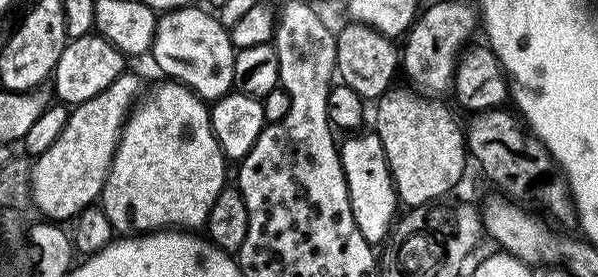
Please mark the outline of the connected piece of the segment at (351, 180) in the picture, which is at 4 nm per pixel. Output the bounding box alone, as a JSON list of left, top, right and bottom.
[339,133,401,244]

